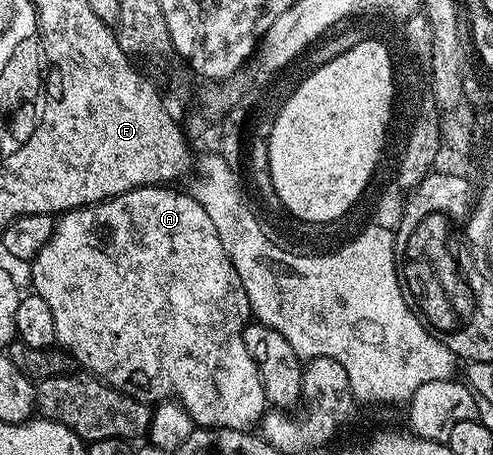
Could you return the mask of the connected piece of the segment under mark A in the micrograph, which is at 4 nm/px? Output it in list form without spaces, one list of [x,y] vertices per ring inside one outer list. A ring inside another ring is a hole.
[[[154,186],[151,188],[133,188],[109,200],[101,200],[97,204],[89,204],[86,208],[72,208],[56,221],[53,237],[39,250],[37,257],[31,261],[33,268],[32,291],[47,307],[55,318],[55,334],[57,344],[77,359],[78,365],[86,373],[117,388],[126,396],[146,402],[168,401],[172,398],[189,412],[194,425],[203,428],[230,428],[247,432],[260,425],[261,417],[267,411],[267,401],[263,382],[259,378],[257,363],[247,354],[247,346],[243,342],[243,330],[251,320],[251,309],[247,290],[243,290],[243,282],[239,282],[239,274],[235,266],[231,266],[231,258],[227,258],[227,250],[223,250],[223,242],[219,242],[219,234],[215,230],[207,210],[199,206],[199,202],[188,191],[176,192],[173,186]]]

